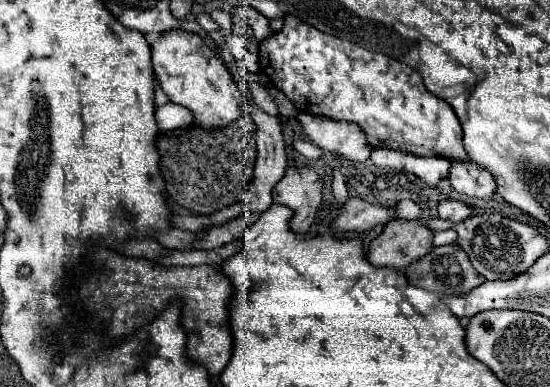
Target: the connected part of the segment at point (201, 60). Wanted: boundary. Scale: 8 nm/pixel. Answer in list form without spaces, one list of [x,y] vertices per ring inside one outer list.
[[[166,31],[152,45],[152,63],[154,73],[160,81],[160,87],[170,97],[172,103],[178,103],[192,111],[194,123],[204,129],[220,129],[222,123],[232,123],[242,111],[242,93],[226,71],[222,59],[210,51],[204,41],[188,31]]]

